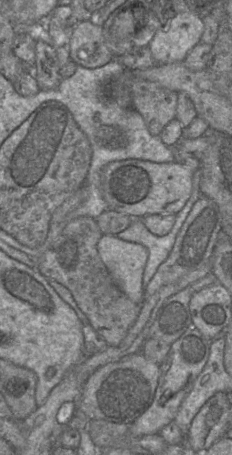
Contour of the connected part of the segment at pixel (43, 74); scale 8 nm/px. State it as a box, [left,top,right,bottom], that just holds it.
[34,40,63,89]

